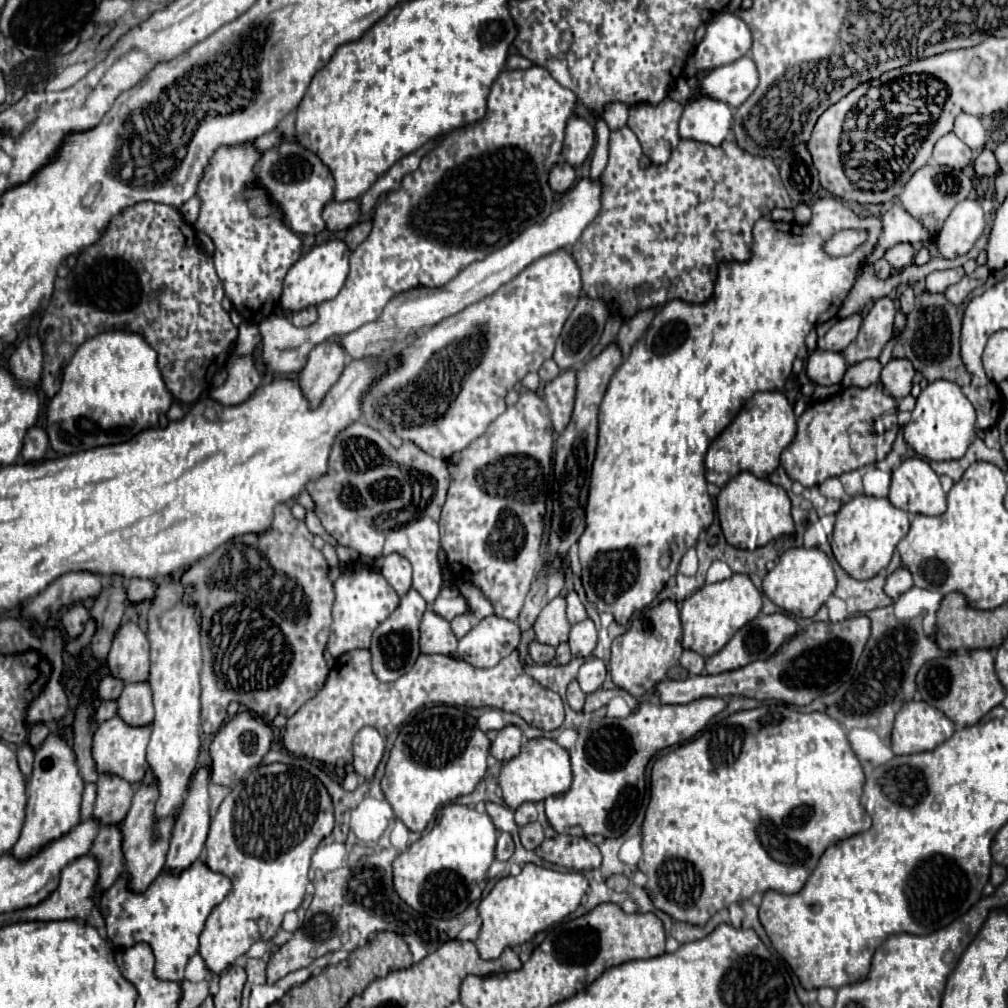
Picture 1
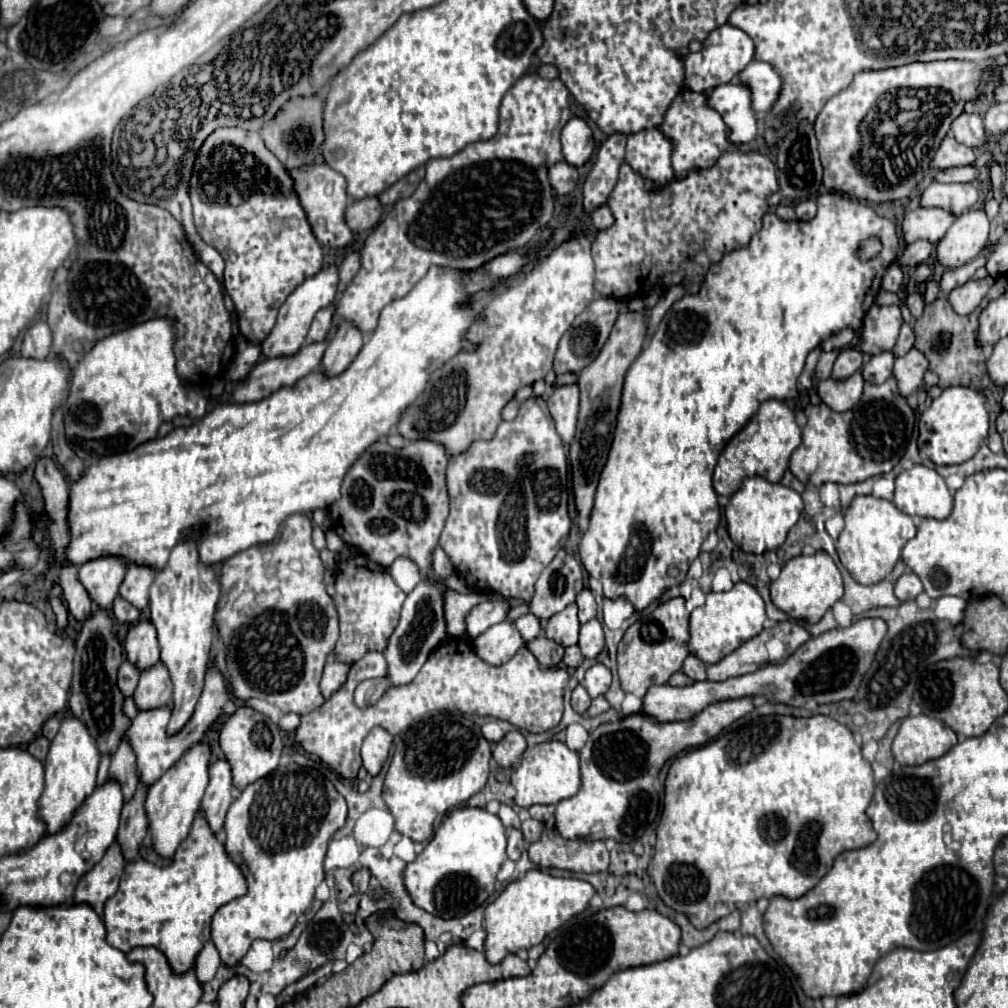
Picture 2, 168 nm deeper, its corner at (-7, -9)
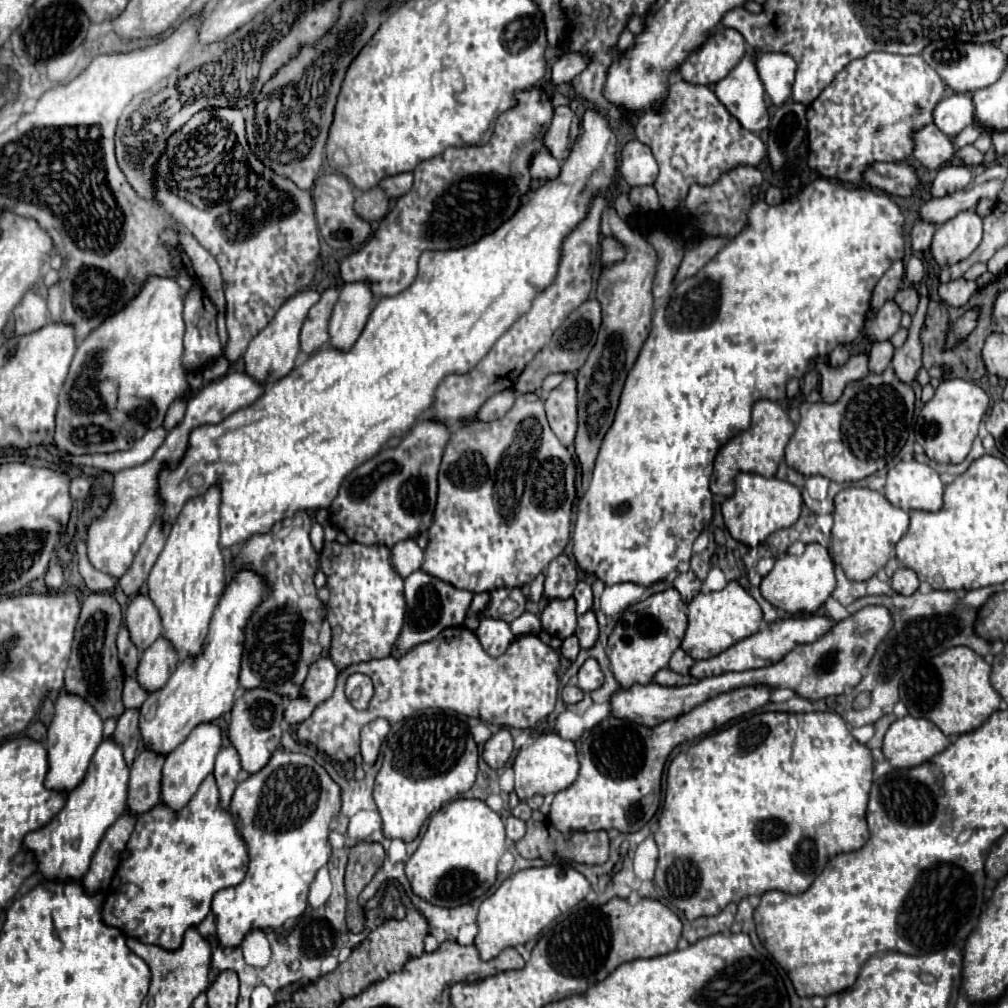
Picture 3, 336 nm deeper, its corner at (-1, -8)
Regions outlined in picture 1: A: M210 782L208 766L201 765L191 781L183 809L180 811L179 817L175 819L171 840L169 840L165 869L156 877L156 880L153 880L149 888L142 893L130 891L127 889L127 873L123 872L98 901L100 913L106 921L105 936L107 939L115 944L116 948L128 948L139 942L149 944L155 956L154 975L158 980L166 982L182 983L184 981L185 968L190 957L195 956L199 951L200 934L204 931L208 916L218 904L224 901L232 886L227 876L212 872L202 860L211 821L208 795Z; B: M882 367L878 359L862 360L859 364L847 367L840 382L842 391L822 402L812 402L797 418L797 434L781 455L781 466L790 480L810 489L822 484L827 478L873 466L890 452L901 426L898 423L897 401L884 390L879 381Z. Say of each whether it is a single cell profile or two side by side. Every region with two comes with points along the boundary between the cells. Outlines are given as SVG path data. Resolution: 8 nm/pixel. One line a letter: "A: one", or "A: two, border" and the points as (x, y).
A: two, border (201, 860), (192, 863), (178, 875), (174, 875), (164, 869)
B: two, border (878, 380), (876, 383), (866, 387), (851, 386), (842, 389)

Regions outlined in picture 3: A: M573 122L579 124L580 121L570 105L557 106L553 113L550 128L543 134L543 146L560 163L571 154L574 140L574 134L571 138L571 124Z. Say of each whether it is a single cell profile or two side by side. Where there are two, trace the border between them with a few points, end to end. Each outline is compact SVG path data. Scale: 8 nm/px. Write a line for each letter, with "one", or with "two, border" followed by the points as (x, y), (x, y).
A: one

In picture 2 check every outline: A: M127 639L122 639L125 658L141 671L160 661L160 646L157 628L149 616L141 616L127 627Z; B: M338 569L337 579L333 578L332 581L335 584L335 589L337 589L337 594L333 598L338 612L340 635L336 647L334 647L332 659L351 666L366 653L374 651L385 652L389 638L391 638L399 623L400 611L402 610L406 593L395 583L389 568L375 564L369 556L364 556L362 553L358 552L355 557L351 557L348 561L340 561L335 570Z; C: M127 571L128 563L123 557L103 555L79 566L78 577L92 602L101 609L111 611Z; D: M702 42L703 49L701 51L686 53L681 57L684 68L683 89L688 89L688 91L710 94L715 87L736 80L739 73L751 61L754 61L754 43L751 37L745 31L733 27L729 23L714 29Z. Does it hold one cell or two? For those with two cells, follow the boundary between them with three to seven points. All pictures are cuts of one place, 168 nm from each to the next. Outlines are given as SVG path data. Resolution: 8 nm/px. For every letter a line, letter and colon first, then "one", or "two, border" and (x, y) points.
A: one
B: one
C: one
D: one

